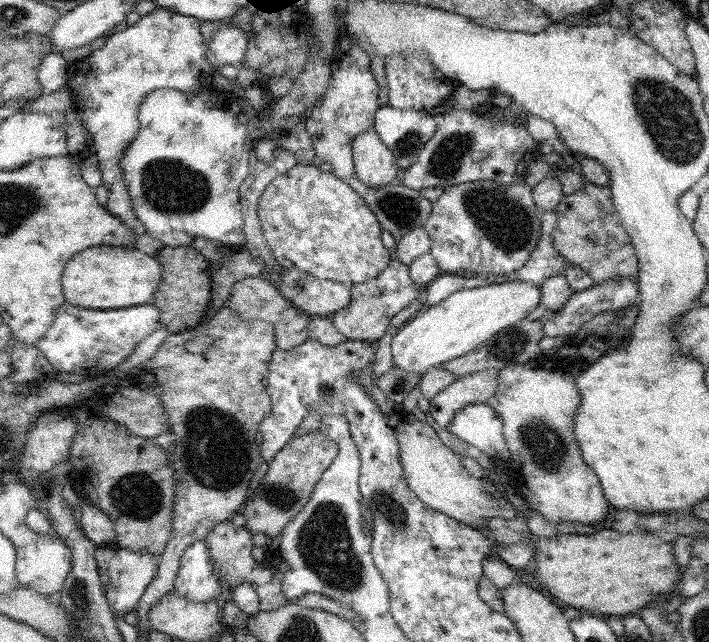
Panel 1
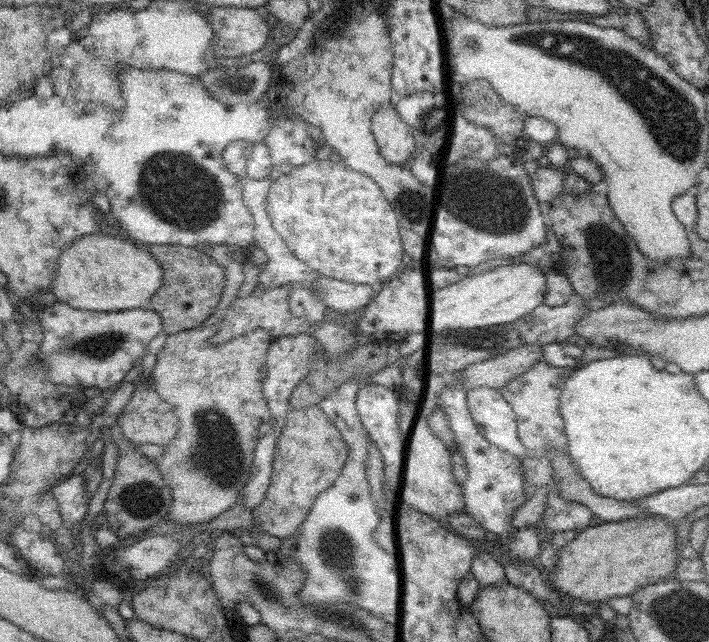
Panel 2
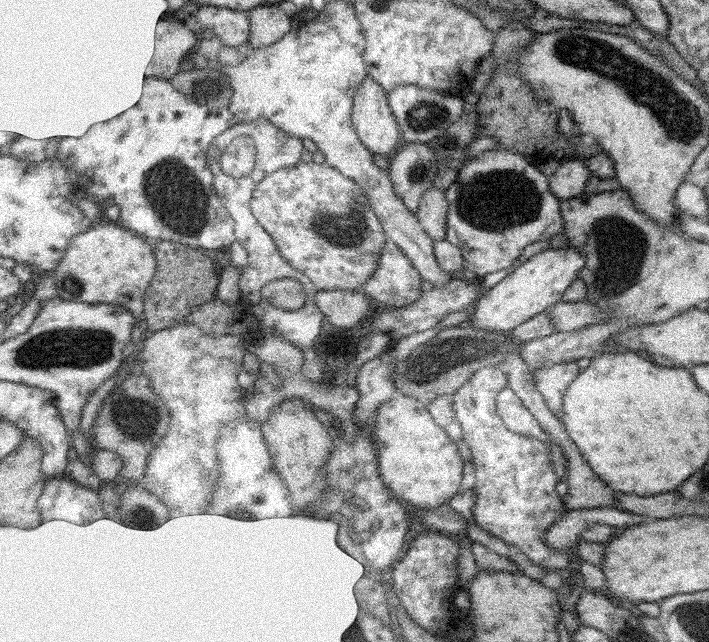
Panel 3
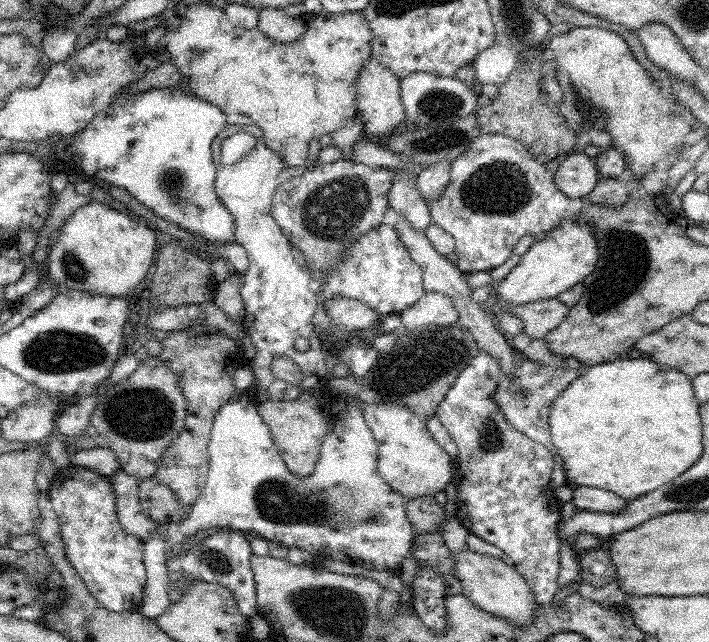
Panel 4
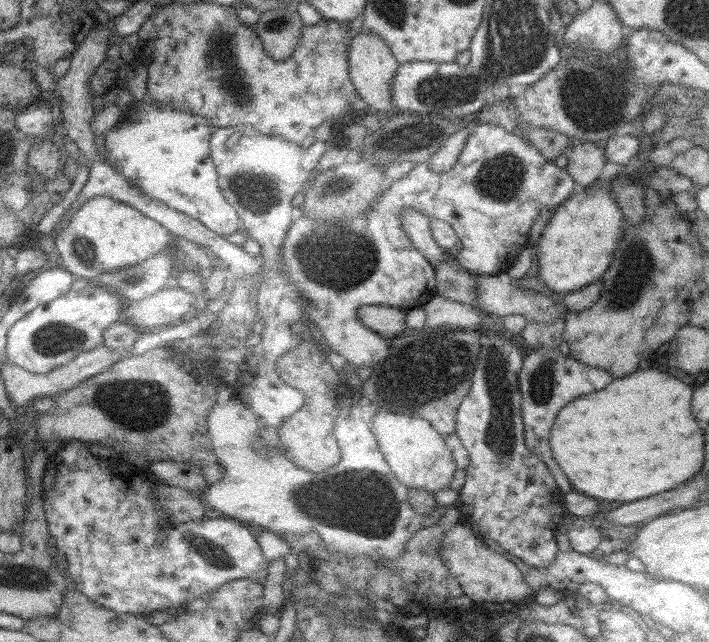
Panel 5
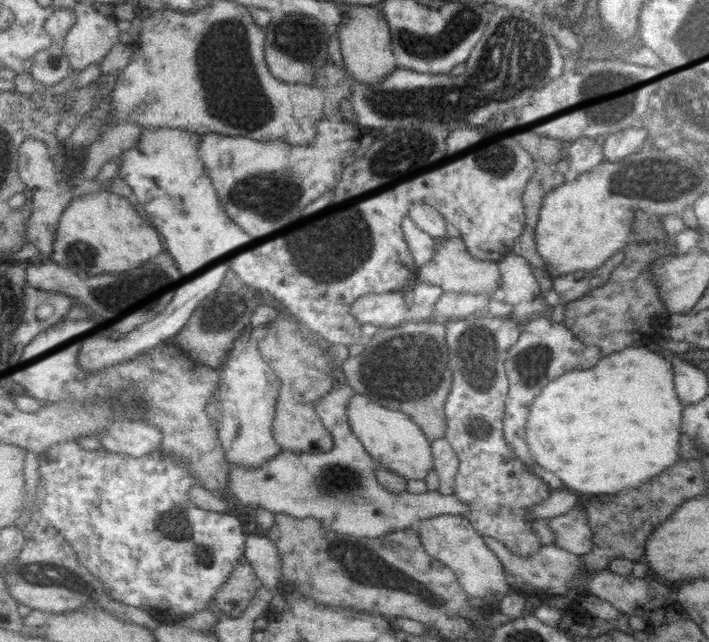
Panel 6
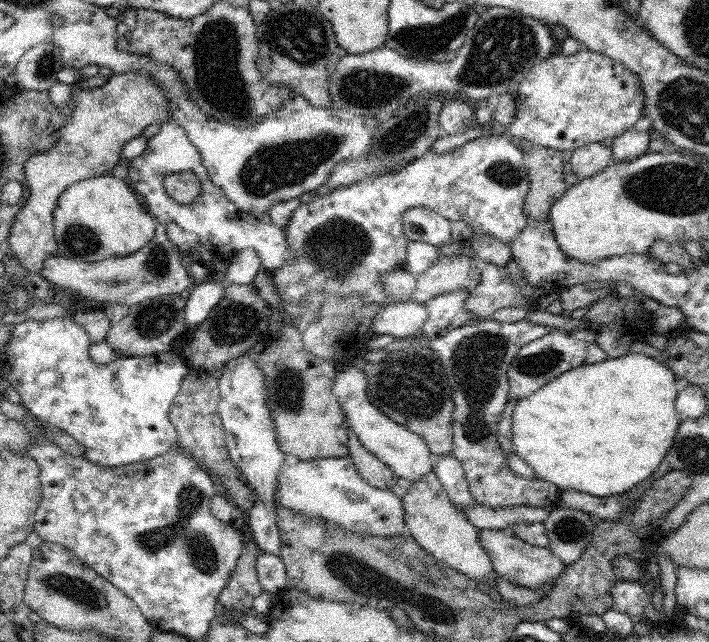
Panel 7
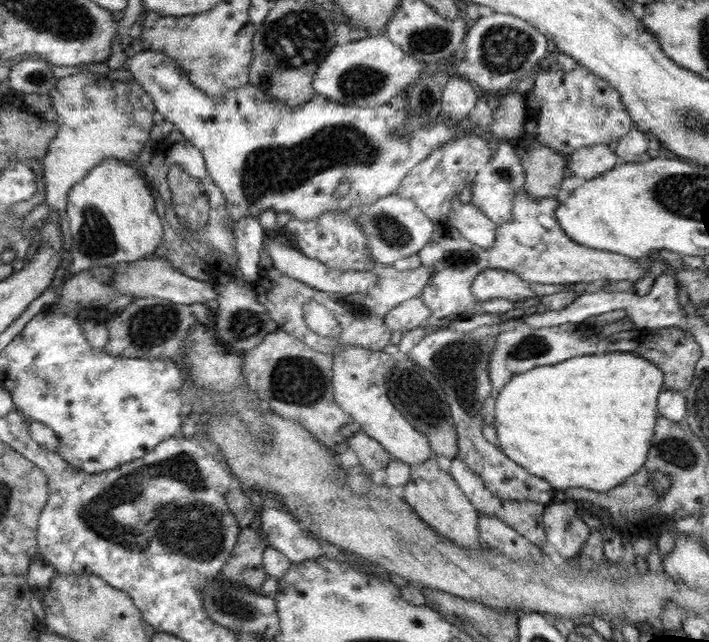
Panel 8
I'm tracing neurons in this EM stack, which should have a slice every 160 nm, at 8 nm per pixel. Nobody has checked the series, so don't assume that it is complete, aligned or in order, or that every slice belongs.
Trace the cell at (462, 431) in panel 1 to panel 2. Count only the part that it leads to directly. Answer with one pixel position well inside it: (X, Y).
(494, 416)

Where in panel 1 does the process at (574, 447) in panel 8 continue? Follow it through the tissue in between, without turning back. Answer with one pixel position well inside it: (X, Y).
(650, 429)

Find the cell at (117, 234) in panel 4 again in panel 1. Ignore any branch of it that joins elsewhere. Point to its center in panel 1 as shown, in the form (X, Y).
(102, 279)

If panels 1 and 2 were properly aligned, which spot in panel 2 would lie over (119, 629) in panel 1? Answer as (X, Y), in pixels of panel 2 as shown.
(109, 623)

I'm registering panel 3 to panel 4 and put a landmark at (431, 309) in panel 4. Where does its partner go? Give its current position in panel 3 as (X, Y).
(440, 313)

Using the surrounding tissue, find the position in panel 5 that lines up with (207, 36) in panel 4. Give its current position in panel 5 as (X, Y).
(205, 41)

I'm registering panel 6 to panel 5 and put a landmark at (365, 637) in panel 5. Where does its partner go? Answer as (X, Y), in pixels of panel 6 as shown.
(354, 635)

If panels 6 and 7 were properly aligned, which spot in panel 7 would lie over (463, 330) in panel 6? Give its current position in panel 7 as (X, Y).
(467, 338)

